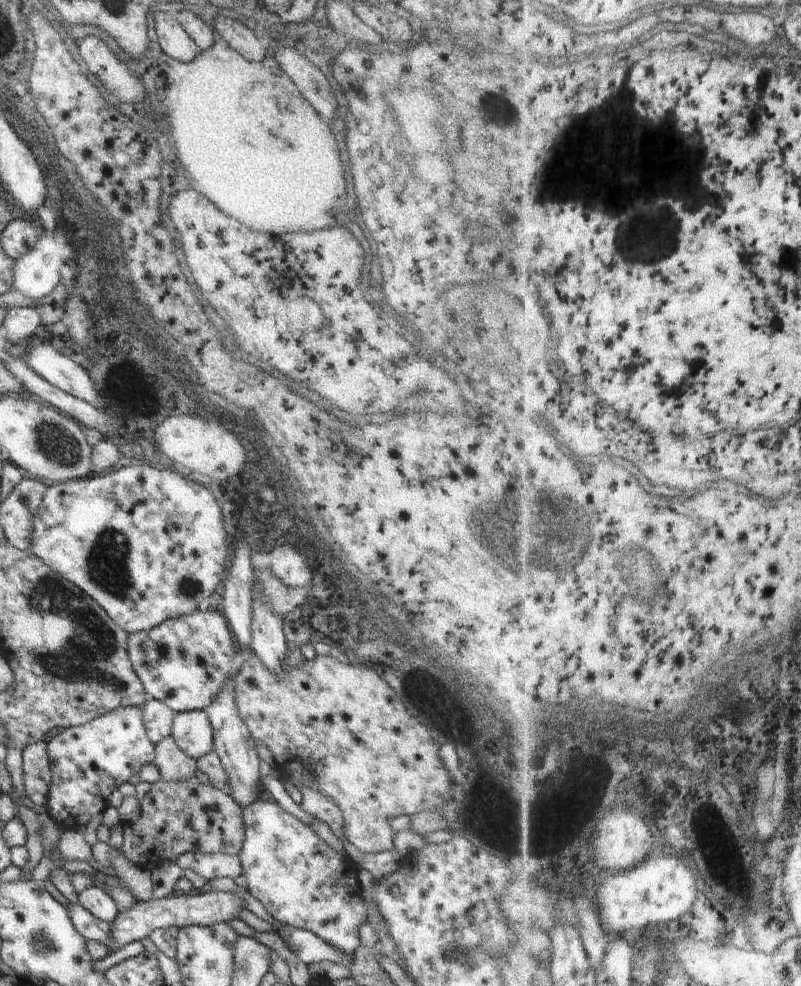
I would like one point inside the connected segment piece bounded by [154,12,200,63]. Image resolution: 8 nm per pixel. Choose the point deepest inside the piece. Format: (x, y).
(172, 38)

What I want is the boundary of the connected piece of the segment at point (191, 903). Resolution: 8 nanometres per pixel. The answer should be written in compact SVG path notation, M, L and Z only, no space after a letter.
M208 888L190 894L175 893L161 899L152 898L149 901L137 902L131 909L120 911L111 922L113 946L108 947L109 954L131 942L149 937L156 929L168 929L170 926L178 926L180 929L188 925L210 926L214 923L227 923L228 920L238 918L244 908L244 900L240 893L210 891Z

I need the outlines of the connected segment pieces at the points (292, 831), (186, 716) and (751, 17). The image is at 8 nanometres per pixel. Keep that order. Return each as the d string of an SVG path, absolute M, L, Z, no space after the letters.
M256 801L243 808L245 841L243 849L237 854L243 874L247 880L246 889L254 898L260 900L266 910L280 922L297 929L306 929L326 942L338 947L347 955L361 945L358 938L358 926L367 923L368 909L357 873L358 864L348 856L338 853L312 829L308 823L300 821L278 803Z
M206 711L174 714L171 737L178 748L195 761L214 750L213 728Z
M726 12L724 14L724 28L738 36L740 40L752 44L752 46L760 46L760 44L768 44L776 38L778 28L776 22L770 16L764 16L760 12Z

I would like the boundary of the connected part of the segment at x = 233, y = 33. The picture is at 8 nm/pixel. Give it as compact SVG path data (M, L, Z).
M218 15L213 20L213 28L240 56L246 60L264 60L267 50L260 39L238 20L228 15Z

